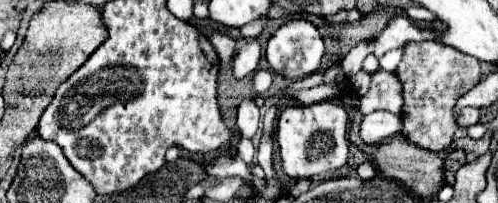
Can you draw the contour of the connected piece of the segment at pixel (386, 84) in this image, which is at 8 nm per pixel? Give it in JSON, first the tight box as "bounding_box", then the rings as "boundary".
{"bounding_box":[360,71,402,115],"boundary":[[[376,71],[372,75],[372,83],[368,93],[360,99],[360,111],[364,115],[372,113],[372,111],[390,111],[400,115],[402,109],[402,97],[400,97],[400,81],[394,73],[388,71]]]}

